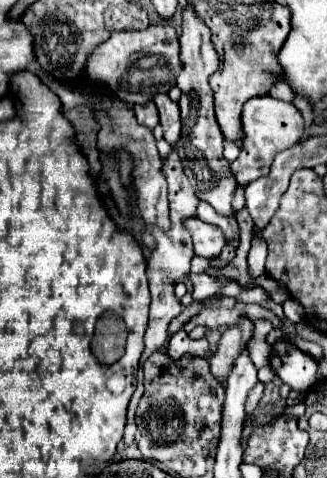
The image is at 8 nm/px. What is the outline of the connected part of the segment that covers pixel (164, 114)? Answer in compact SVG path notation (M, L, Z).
M156 95L154 103L160 111L160 125L164 129L164 139L168 143L176 143L180 139L180 109L178 103L168 99L168 95Z

